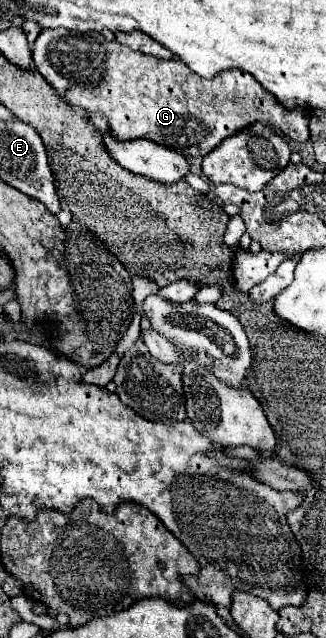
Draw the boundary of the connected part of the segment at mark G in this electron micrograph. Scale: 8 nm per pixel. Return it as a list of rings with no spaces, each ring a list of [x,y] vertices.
[[[43,29],[33,45],[37,71],[57,93],[87,113],[103,113],[117,139],[151,139],[185,157],[207,155],[223,139],[253,123],[279,129],[295,143],[309,141],[309,115],[301,109],[285,111],[273,95],[243,71],[223,71],[211,81],[201,79],[181,61],[163,61],[121,43],[105,43],[101,33],[73,33]]]

